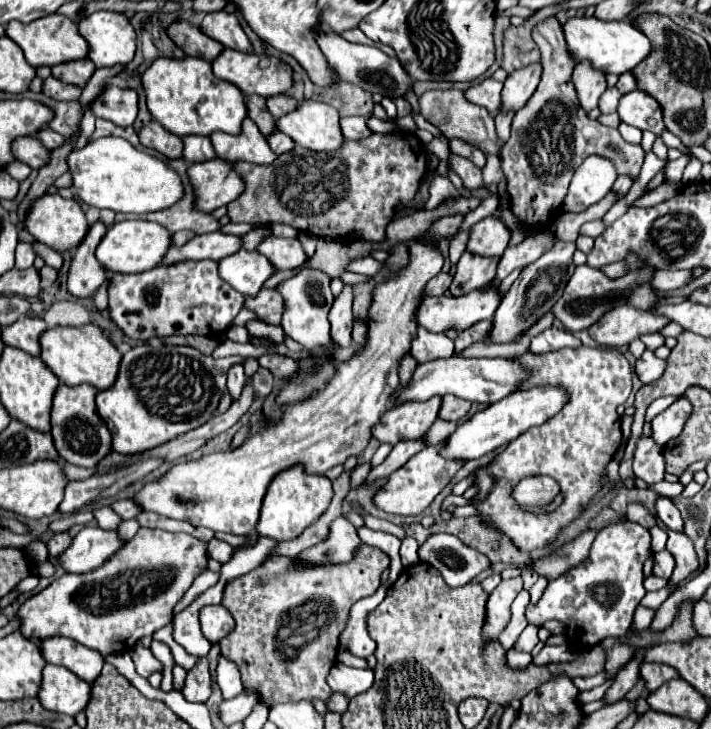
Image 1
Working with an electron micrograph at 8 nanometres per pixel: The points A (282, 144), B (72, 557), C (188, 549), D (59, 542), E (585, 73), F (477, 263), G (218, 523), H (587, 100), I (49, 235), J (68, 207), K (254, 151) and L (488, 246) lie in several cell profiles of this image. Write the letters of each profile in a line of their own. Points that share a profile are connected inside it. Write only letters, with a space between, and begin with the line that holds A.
A
B
C
D
E H
F
G
I J
K
L

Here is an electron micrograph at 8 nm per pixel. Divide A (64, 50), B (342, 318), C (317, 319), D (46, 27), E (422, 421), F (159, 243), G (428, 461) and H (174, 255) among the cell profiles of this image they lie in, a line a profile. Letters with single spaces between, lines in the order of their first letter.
A D
B
C
E
F
G
H

